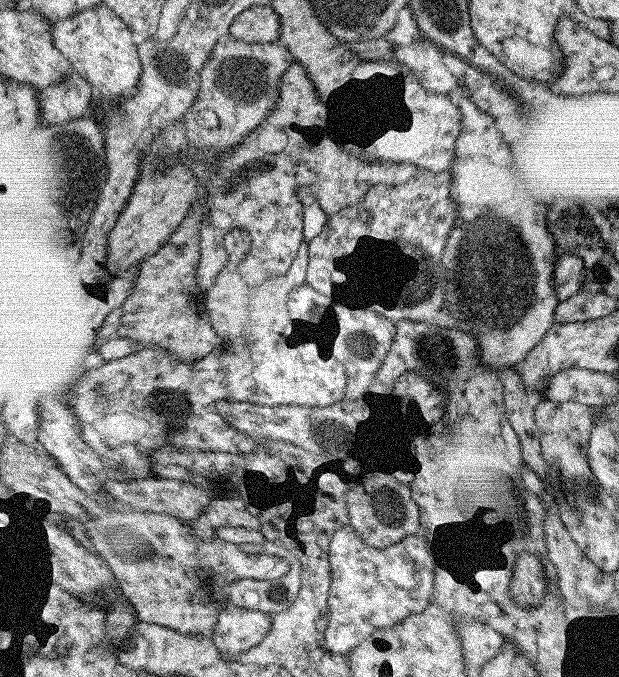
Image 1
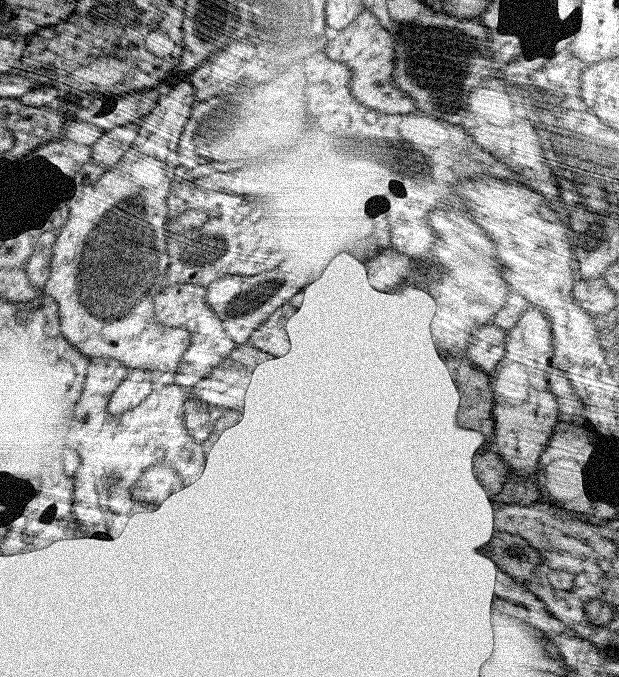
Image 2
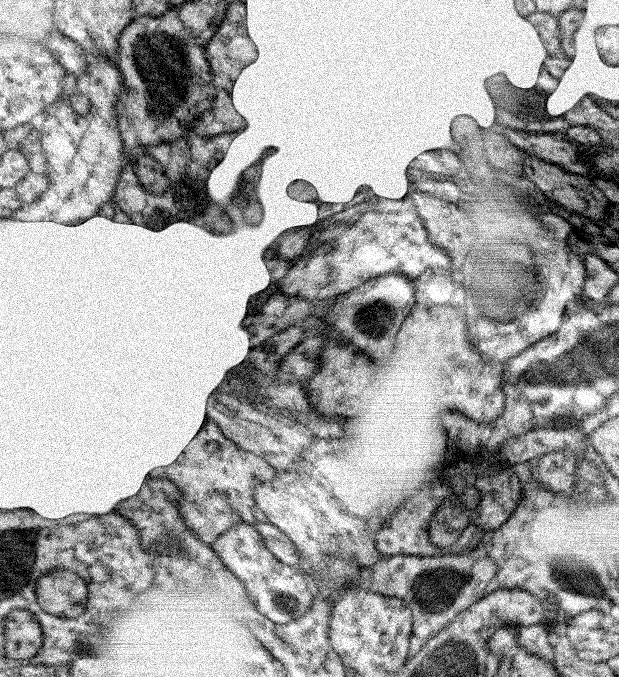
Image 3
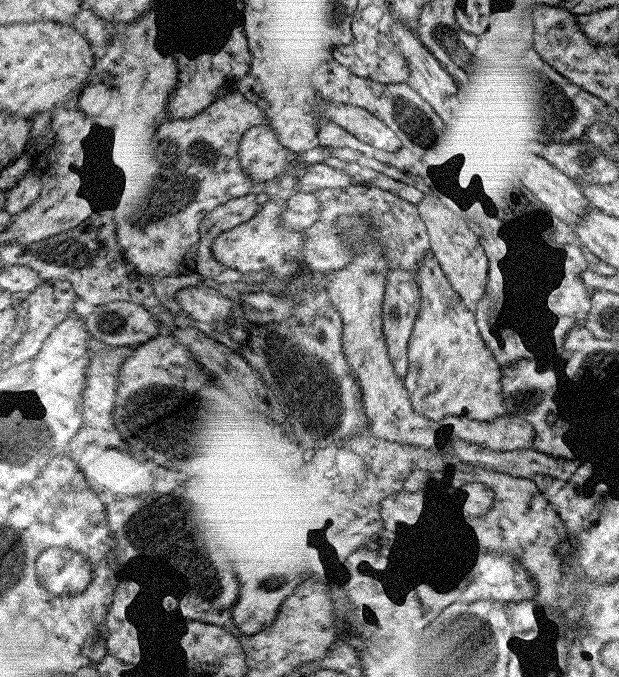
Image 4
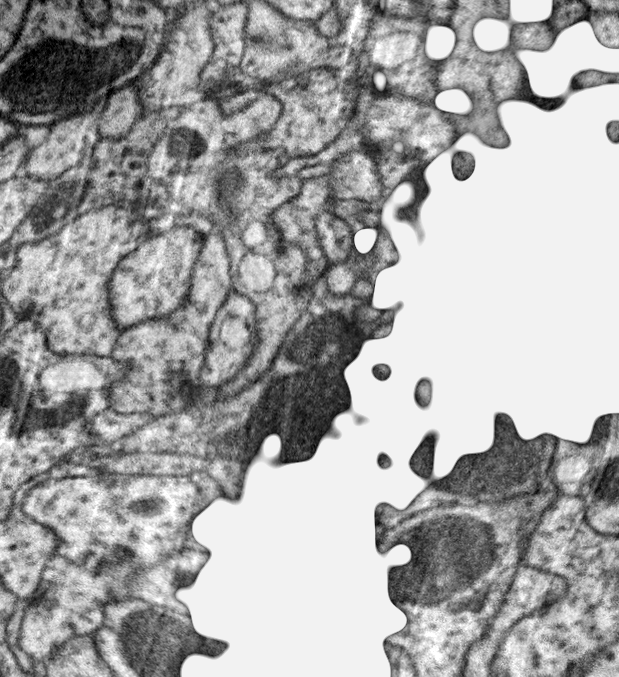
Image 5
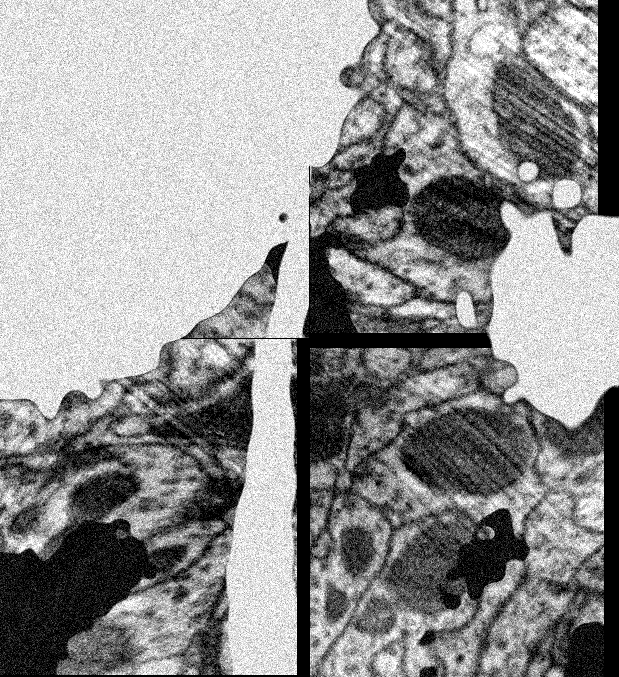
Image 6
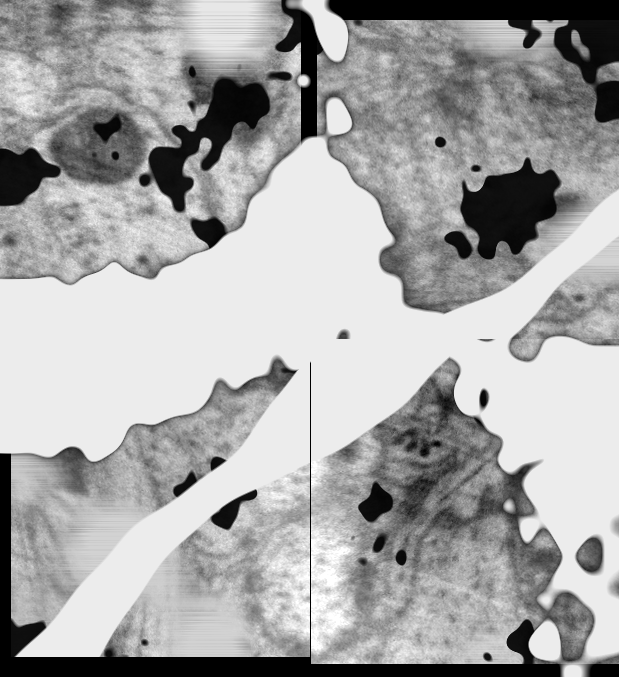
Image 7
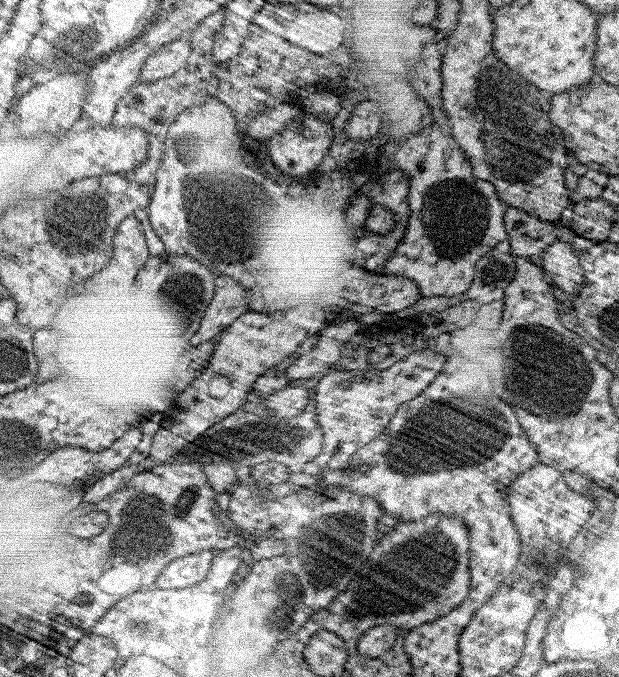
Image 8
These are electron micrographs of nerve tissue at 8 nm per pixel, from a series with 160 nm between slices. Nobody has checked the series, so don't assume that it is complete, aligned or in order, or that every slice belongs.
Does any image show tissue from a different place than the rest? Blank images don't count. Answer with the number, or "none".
7

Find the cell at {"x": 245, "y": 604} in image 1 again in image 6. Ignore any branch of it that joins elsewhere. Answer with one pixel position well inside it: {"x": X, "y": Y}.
{"x": 358, "y": 538}

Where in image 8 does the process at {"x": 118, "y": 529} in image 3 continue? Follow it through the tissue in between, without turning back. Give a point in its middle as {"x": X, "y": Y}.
{"x": 490, "y": 643}

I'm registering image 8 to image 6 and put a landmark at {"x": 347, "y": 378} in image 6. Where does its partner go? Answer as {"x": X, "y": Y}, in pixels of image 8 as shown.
{"x": 340, "y": 376}

